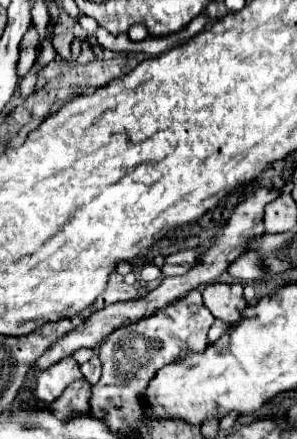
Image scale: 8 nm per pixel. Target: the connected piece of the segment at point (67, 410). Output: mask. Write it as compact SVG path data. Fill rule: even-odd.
M81 379L69 385L69 389L65 389L65 393L57 401L53 401L49 409L57 415L57 419L69 421L75 415L89 413L89 397L91 397L91 385L85 379Z

